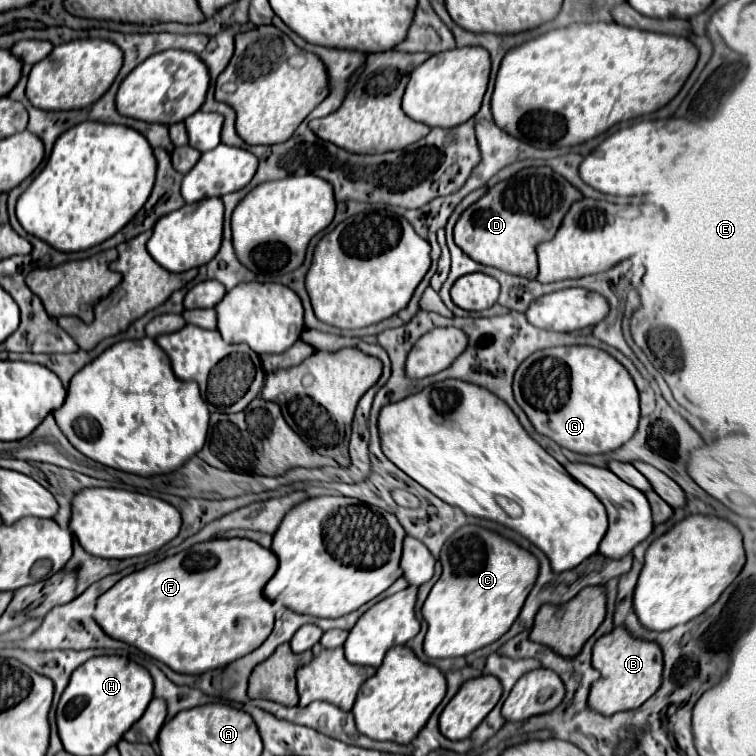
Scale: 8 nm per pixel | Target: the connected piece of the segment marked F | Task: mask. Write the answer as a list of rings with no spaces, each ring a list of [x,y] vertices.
[[[217,538],[217,540],[209,540],[209,542],[201,542],[201,544],[195,544],[191,550],[185,550],[185,552],[179,552],[175,556],[169,556],[161,562],[155,562],[151,566],[145,566],[143,570],[137,570],[137,572],[131,572],[129,576],[121,578],[113,588],[109,588],[105,594],[99,596],[97,600],[97,610],[95,610],[95,622],[115,640],[121,640],[121,642],[127,642],[135,648],[139,648],[141,652],[145,652],[147,656],[167,664],[171,670],[179,672],[179,674],[203,674],[207,670],[213,670],[213,668],[219,668],[219,666],[227,666],[231,664],[233,660],[249,654],[251,650],[259,648],[263,644],[263,640],[271,634],[273,630],[273,620],[275,620],[275,612],[271,608],[271,602],[263,596],[263,586],[267,584],[267,580],[275,574],[277,570],[277,556],[259,546],[257,542],[253,540],[247,540],[247,538]]]

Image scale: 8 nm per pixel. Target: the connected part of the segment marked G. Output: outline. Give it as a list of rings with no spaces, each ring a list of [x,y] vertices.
[[[559,346],[533,352],[515,372],[513,392],[533,428],[577,454],[607,454],[631,440],[641,420],[639,392],[613,356],[593,346]]]

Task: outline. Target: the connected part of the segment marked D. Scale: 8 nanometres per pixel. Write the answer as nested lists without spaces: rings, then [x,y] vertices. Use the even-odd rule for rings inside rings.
[[[549,166],[521,170],[517,176],[491,186],[475,204],[471,204],[459,216],[455,224],[455,244],[475,262],[495,266],[517,276],[535,278],[535,246],[555,236],[571,204],[581,198],[581,192],[571,186],[563,176],[555,176]]]

